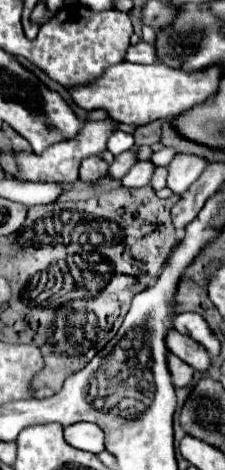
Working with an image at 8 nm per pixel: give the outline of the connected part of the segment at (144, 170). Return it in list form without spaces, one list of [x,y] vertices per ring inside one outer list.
[[[139,161],[139,163],[135,163],[135,165],[129,169],[129,173],[121,179],[123,187],[135,189],[135,187],[145,187],[145,185],[149,185],[149,179],[151,179],[151,175],[153,175],[153,169],[155,169],[155,165],[153,165],[151,161]]]

